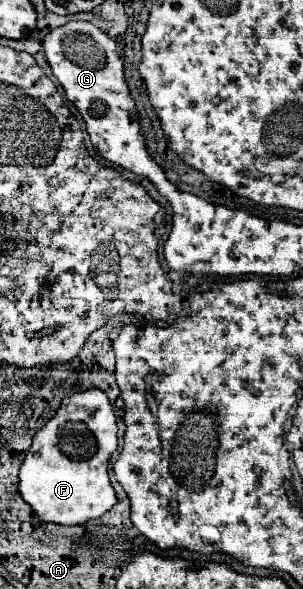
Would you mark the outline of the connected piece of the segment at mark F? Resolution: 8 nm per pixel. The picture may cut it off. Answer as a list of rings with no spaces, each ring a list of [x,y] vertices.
[[[87,389],[63,399],[55,417],[33,437],[33,445],[21,463],[19,493],[31,507],[33,515],[45,523],[59,525],[85,525],[89,519],[105,515],[115,503],[115,491],[111,487],[107,465],[117,449],[117,417],[101,389]]]

